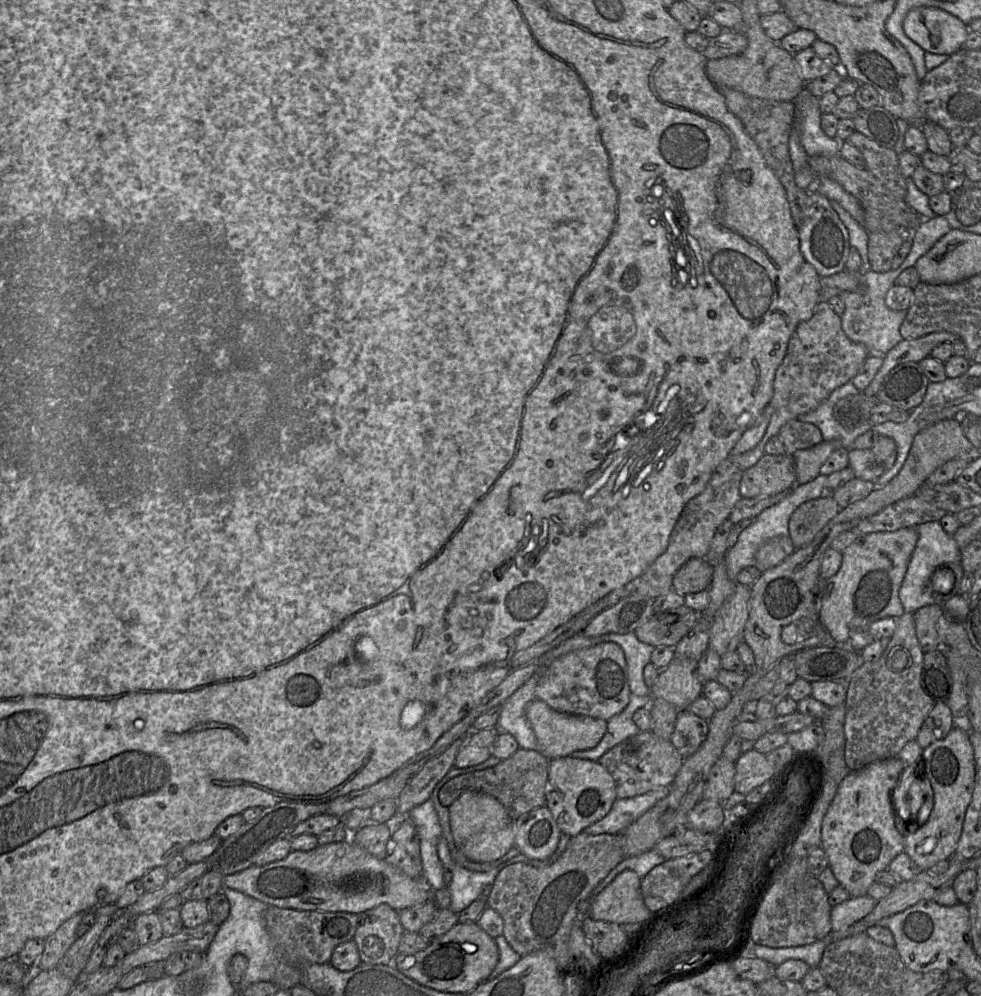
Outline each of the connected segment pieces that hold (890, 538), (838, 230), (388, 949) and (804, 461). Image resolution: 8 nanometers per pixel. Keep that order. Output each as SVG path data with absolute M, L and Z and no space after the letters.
M906 527L862 535L842 551L839 570L820 586L819 620L837 643L847 644L855 629L867 629L878 619L900 618L905 613L899 589L917 540L916 527Z
M818 192L808 193L804 222L798 231L800 251L820 277L831 276L845 269L850 252L849 233L827 197Z
M380 904L360 914L353 936L361 963L391 964L398 953L404 928L398 911Z
M822 441L810 448L793 454L796 469L796 484L805 484L820 475L820 468L839 446L834 441Z

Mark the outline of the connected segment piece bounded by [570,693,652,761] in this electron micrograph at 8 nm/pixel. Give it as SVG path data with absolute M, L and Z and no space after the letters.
M631 693L627 707L607 720L607 730L600 742L593 748L574 751L570 756L598 761L609 749L626 738L641 732L632 717L638 709L648 707L651 702L650 695L638 696Z

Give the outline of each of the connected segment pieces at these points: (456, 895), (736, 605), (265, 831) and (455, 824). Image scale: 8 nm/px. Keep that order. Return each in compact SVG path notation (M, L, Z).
M443 837L438 842L437 853L444 868L452 872L452 879L448 885L451 895L449 908L456 913L460 913L467 908L474 900L479 898L485 889L490 889L498 873L505 866L523 862L537 868L544 868L554 863L548 861L548 859L531 859L520 853L490 871L472 871L458 865L453 860L447 842Z
M738 584L735 592L726 599L713 617L709 648L720 656L735 651L743 642L744 627L748 619L750 589Z
M282 801L274 806L263 808L252 821L245 822L242 827L228 838L222 840L217 850L206 860L208 870L217 871L223 876L240 872L254 864L266 849L276 840L289 837L293 829L306 819L326 811L326 803L302 803L299 801Z
M465 792L449 807L451 832L456 846L472 861L490 862L504 856L515 845L515 824L505 807L493 796Z

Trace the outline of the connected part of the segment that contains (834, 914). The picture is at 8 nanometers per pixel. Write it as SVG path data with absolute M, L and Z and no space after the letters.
M869 895L861 897L850 897L842 903L832 907L831 910L831 931L840 931L863 919L869 914L877 900Z

